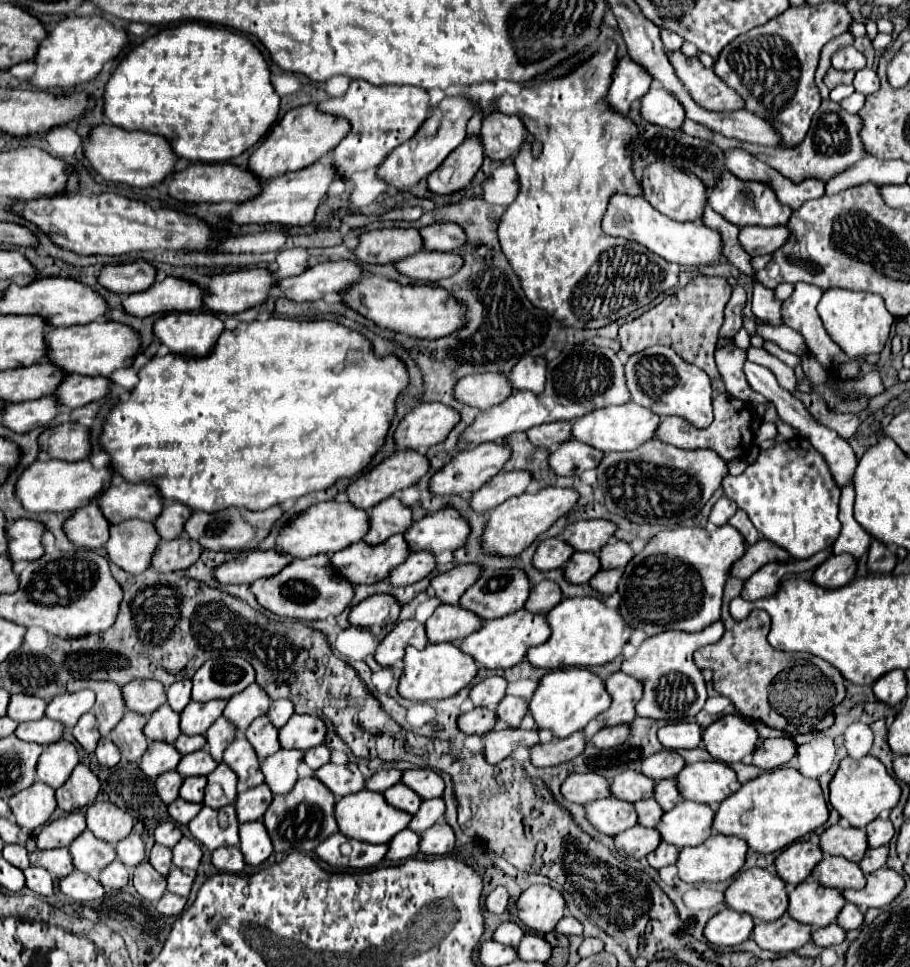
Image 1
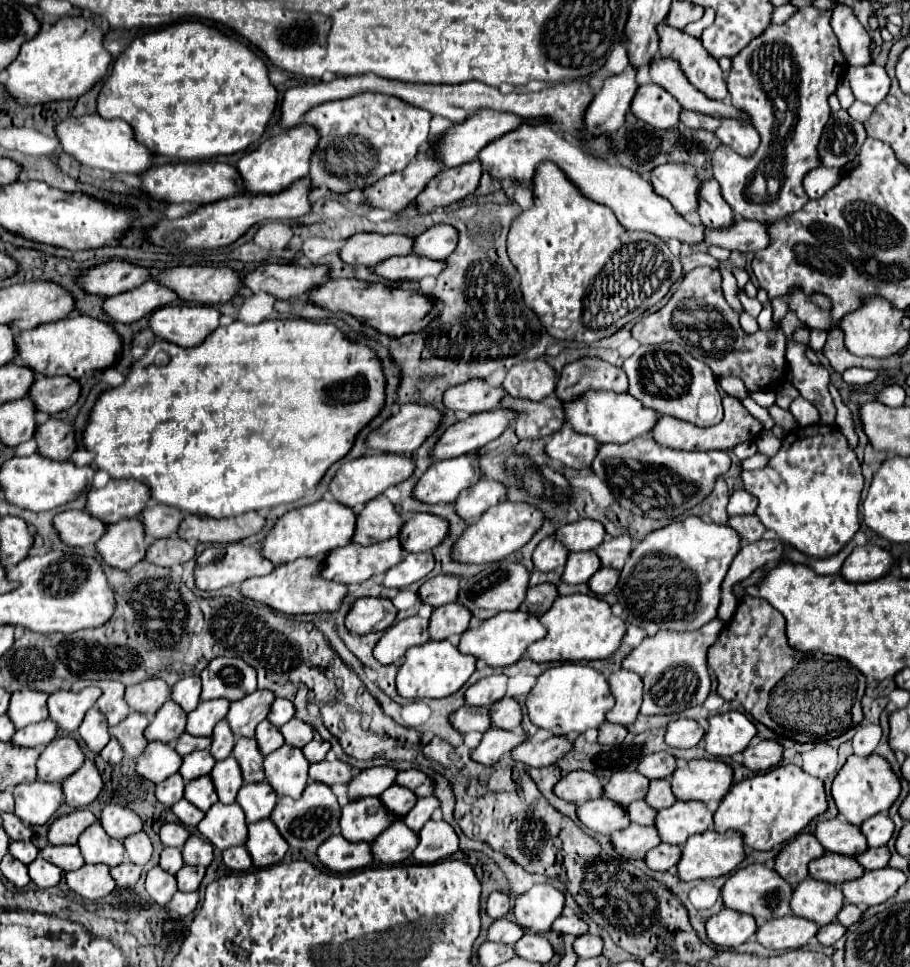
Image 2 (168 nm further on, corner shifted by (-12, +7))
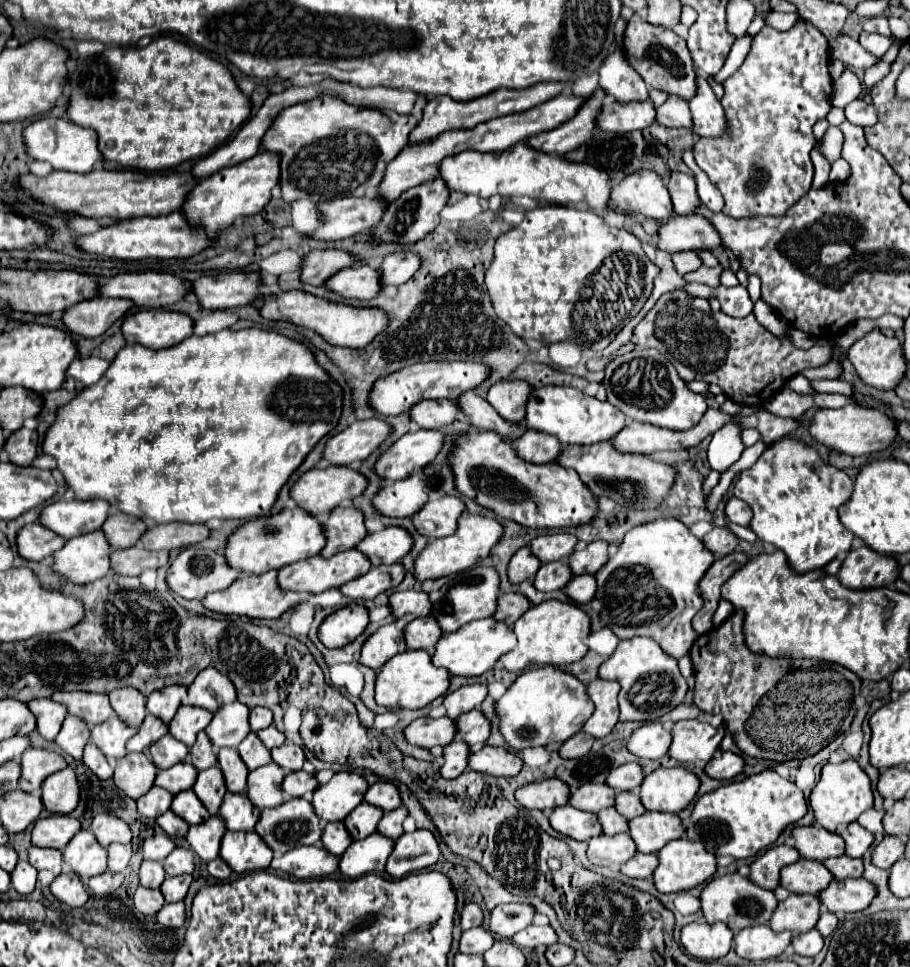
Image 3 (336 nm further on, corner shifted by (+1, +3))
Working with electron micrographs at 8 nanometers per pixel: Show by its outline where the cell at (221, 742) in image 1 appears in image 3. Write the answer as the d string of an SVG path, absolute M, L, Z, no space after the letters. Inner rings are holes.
M198 732L198 738L194 742L194 746L190 748L190 762L198 768L198 770L206 770L210 766L216 764L216 752L214 746L210 742L210 738L206 736L206 732Z

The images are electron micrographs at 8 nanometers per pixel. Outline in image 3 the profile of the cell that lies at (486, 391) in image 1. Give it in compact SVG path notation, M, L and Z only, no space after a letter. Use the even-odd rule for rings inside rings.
M422 400L410 410L410 418L420 426L420 428L444 428L454 422L458 416L458 404L452 400Z

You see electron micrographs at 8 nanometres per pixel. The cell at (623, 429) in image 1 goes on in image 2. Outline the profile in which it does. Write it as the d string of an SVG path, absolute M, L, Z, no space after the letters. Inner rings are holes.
M589 390L587 394L581 394L579 398L575 398L571 402L563 402L563 412L565 412L565 424L569 424L579 434L593 436L599 444L629 442L631 438L649 434L651 426L655 426L655 422L657 422L655 410L647 410L639 400L635 400L627 392L617 394L617 392Z

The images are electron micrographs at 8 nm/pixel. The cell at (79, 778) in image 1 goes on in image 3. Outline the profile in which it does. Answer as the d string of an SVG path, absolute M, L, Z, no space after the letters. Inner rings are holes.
M64 768L56 774L50 774L42 782L42 802L52 814L70 814L80 800L80 786L74 768Z

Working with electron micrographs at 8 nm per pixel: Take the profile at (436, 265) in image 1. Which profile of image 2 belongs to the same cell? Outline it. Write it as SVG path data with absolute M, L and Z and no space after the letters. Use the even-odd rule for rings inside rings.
M415 254L393 256L373 266L373 274L377 274L385 282L395 282L395 280L419 282L425 276L437 276L439 270L443 270L443 262L431 262L429 258L419 258Z

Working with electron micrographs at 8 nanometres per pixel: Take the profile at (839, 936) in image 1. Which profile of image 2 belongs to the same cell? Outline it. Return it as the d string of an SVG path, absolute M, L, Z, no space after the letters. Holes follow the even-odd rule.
M831 922L831 924L823 926L823 928L819 928L817 940L819 940L819 944L823 944L823 946L833 946L843 934L845 934L845 928L839 926L837 922Z

